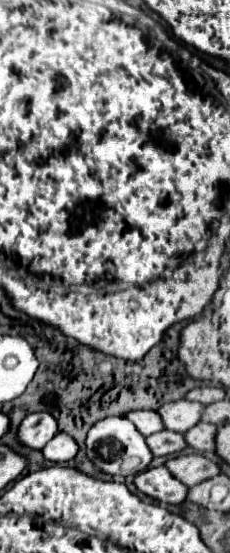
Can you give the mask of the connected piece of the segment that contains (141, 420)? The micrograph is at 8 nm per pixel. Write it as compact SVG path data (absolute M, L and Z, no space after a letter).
M134 410L134 412L128 412L126 418L136 426L136 430L142 436L150 436L162 430L162 422L154 410Z

